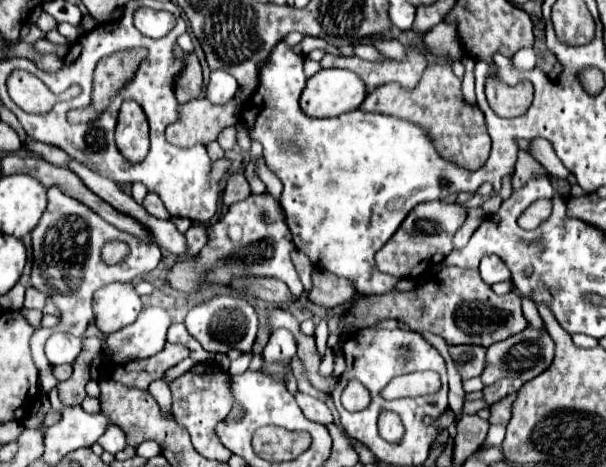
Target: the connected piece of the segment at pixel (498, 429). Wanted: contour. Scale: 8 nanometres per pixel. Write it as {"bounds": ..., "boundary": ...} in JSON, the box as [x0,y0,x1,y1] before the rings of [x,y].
{"bounds":[485,424,505,446],"boundary":[[[491,424],[491,426],[489,426],[489,434],[487,434],[485,444],[495,444],[495,446],[501,446],[503,436],[505,436],[505,426],[501,426],[501,424]]]}

